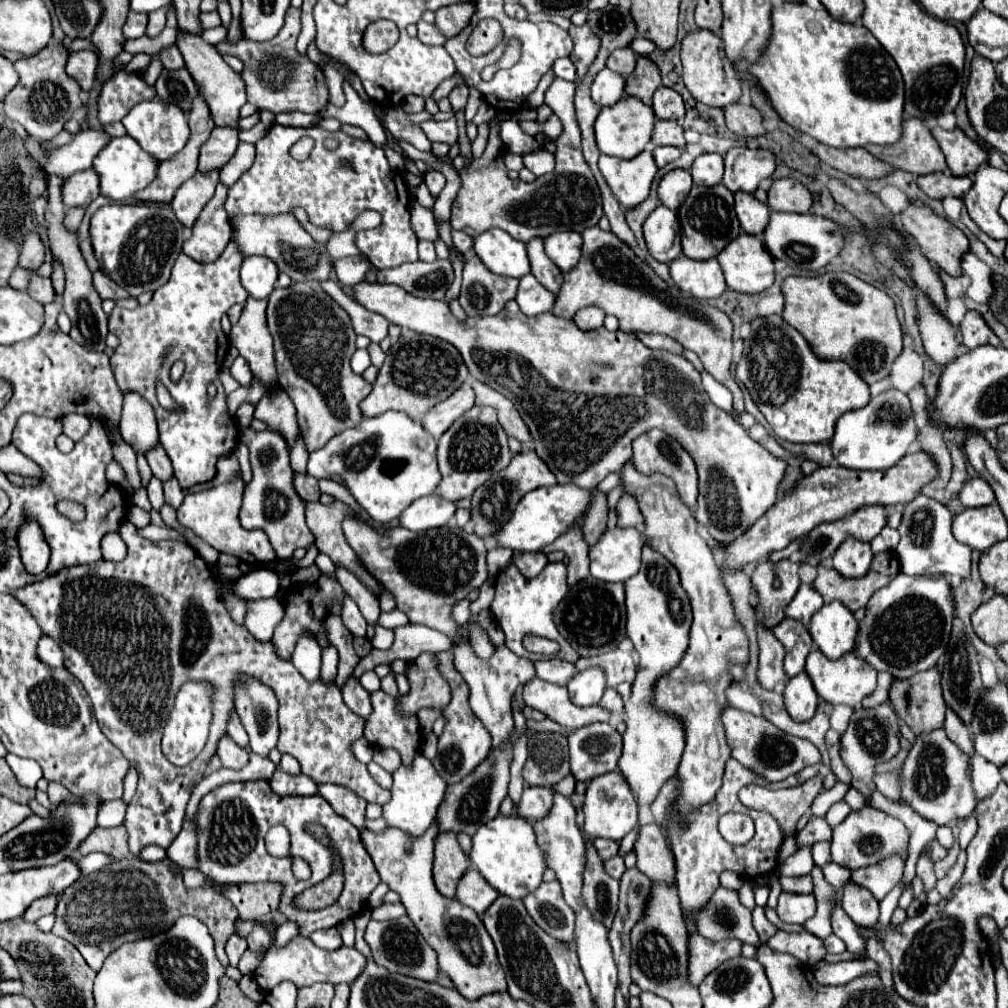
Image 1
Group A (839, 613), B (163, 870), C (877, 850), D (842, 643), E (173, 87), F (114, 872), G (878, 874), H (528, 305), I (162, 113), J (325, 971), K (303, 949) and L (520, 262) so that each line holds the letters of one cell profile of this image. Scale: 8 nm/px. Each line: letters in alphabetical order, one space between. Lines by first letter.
A D
B F
C
E
G
H
I
J K
L

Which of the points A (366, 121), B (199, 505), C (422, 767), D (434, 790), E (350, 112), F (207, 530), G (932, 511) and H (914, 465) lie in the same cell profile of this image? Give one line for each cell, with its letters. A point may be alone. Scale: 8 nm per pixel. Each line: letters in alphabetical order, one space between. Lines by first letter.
A E
B F
C D
G
H

